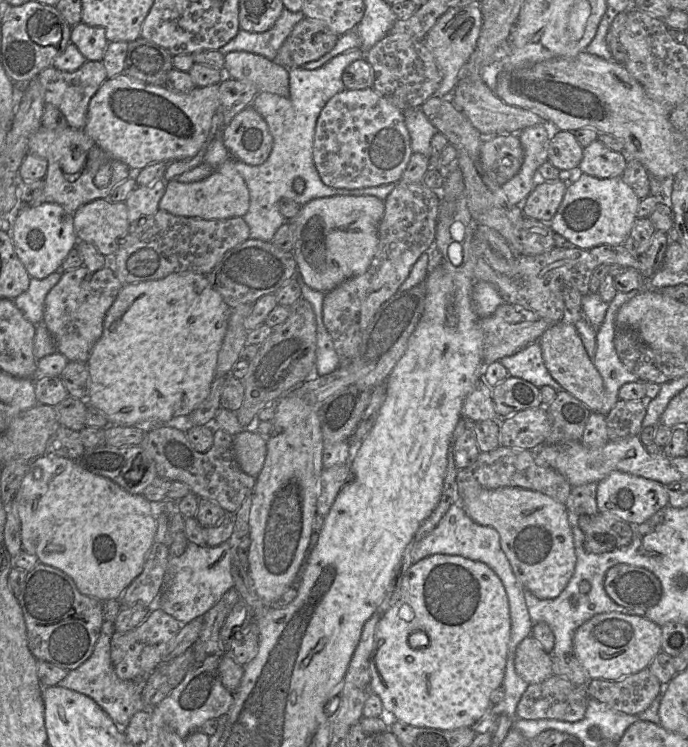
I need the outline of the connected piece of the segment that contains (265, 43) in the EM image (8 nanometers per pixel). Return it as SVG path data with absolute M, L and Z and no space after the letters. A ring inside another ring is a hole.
M284 8L274 25L267 31L250 32L239 29L236 36L219 51L224 55L233 51L246 51L272 61L293 27L303 18L305 16L301 11L291 12Z

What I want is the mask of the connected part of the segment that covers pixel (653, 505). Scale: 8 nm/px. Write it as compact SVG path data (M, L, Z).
M613 471L597 484L598 513L615 516L630 525L641 524L669 505L666 486L626 472Z

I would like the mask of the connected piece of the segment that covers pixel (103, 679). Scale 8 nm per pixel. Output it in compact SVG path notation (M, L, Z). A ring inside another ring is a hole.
M104 620L91 655L80 666L68 671L58 685L93 699L115 722L119 731L124 731L134 714L146 710L142 700L142 687L146 679L122 680L117 676L110 657L110 641L113 632L113 622Z

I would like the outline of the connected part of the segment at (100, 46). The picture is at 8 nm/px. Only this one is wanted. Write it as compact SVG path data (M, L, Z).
M83 22L72 26L70 41L87 61L102 61L109 43L102 27L89 26Z

